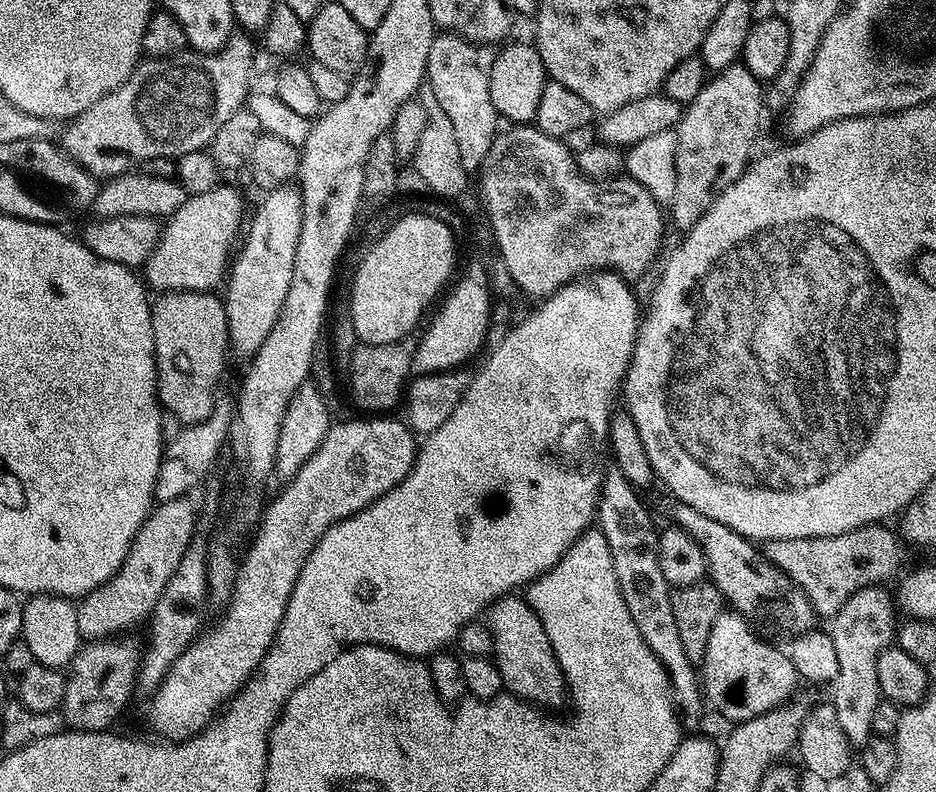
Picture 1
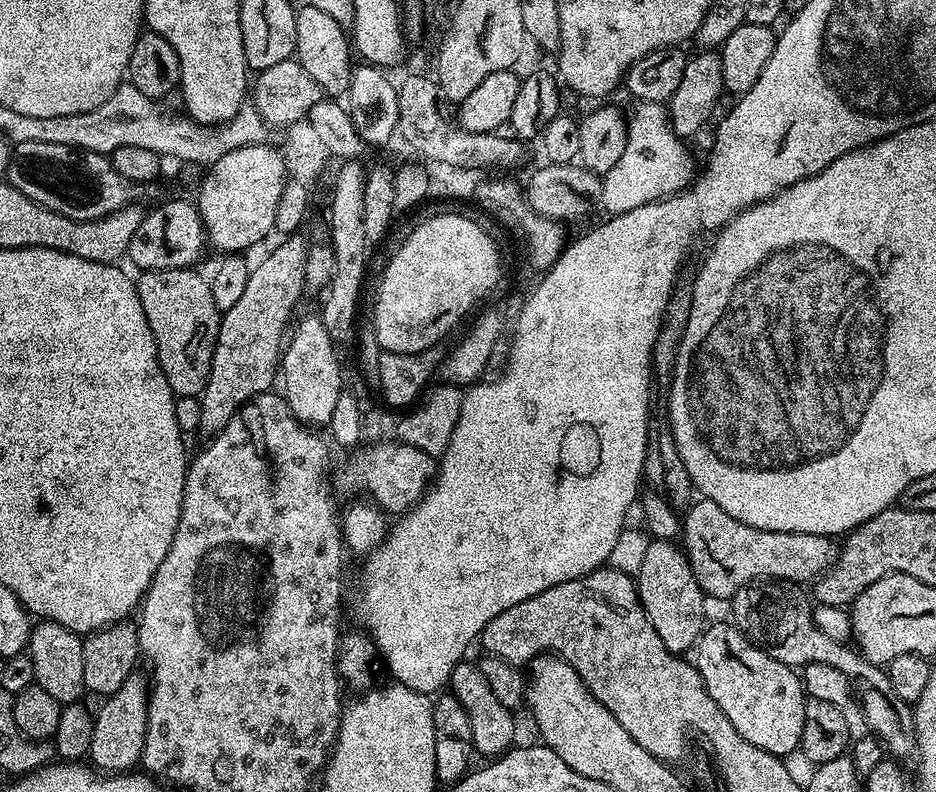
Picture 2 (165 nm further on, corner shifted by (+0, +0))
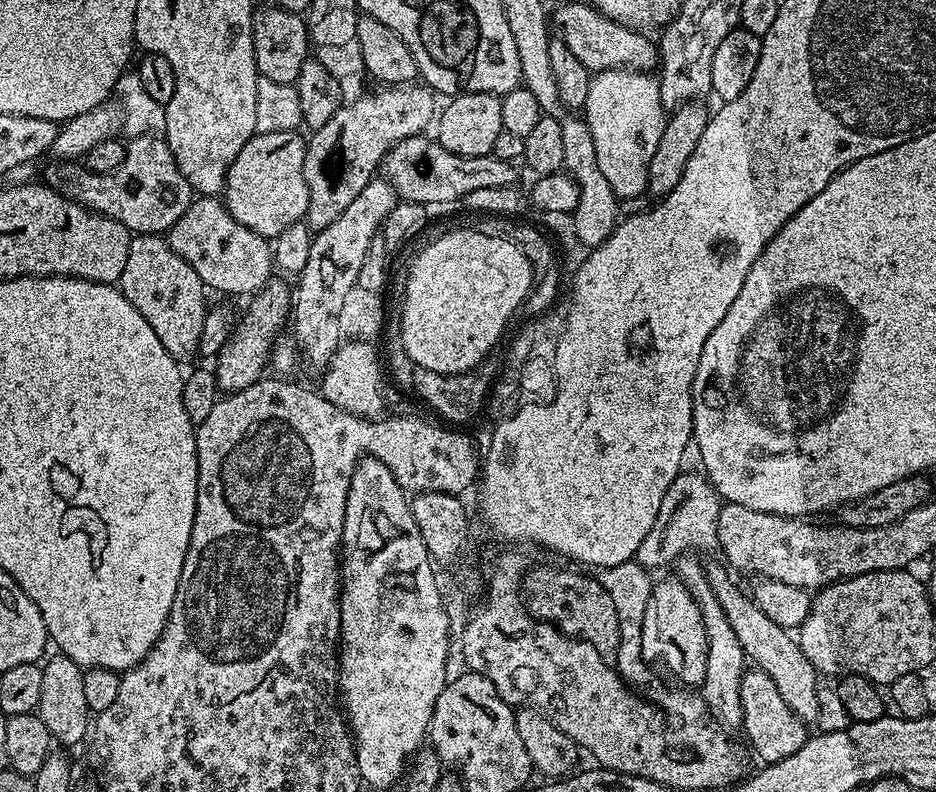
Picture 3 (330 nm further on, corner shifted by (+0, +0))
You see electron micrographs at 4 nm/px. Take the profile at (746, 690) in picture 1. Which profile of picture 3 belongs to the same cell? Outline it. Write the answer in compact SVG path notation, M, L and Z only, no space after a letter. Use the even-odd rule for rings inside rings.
M759 670L745 671L740 683L742 696L742 714L744 722L742 732L748 735L752 748L761 756L764 764L773 764L782 758L790 758L794 750L802 750L802 746L808 741L809 729L786 706L782 694L778 694L778 686L770 679L770 674Z

